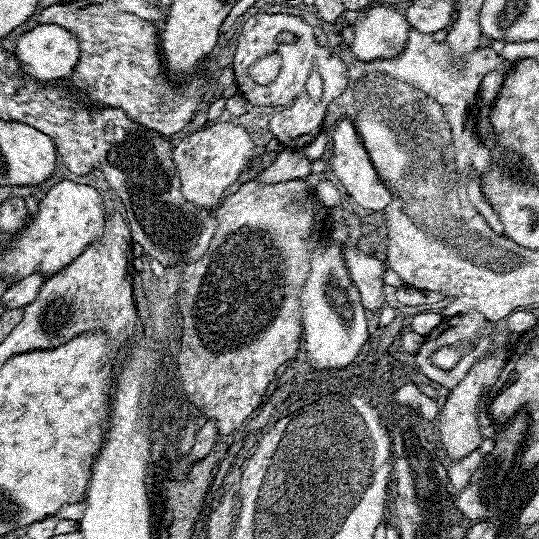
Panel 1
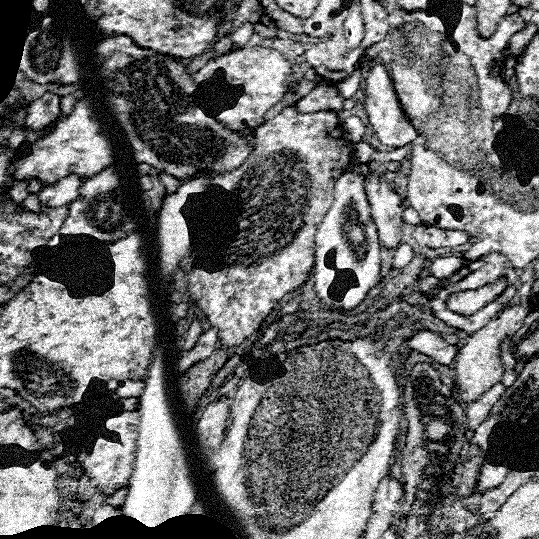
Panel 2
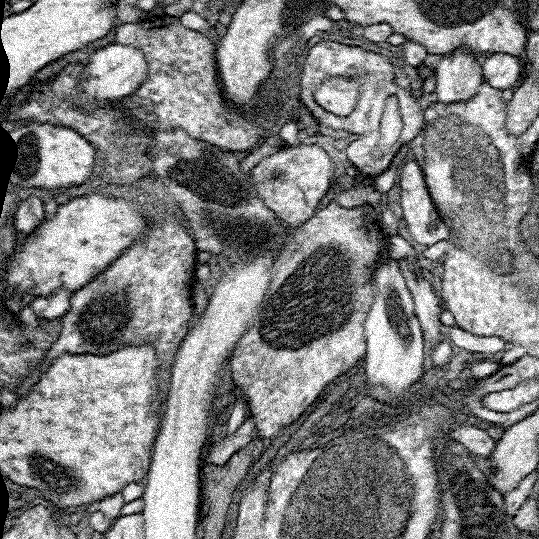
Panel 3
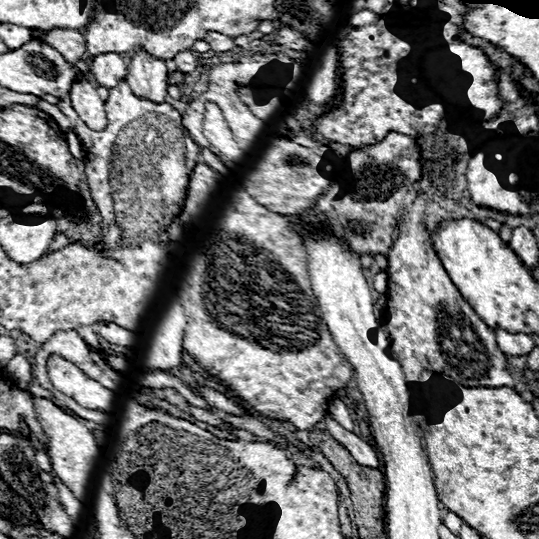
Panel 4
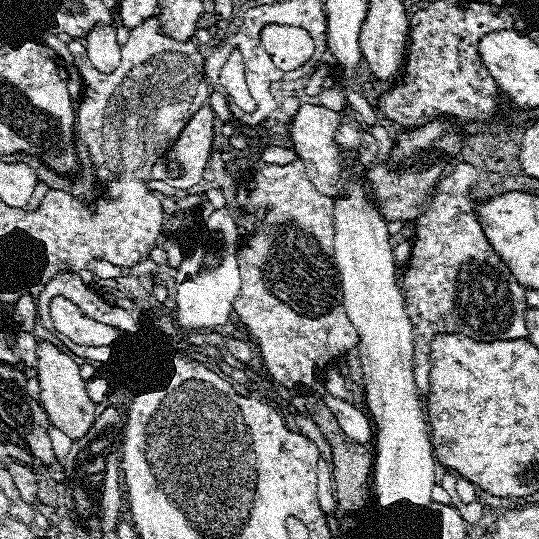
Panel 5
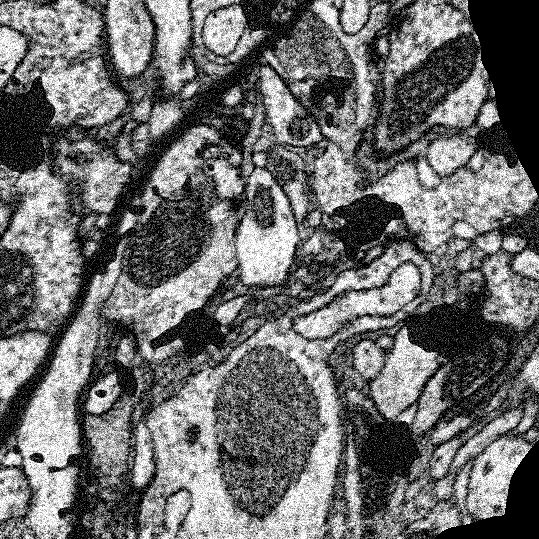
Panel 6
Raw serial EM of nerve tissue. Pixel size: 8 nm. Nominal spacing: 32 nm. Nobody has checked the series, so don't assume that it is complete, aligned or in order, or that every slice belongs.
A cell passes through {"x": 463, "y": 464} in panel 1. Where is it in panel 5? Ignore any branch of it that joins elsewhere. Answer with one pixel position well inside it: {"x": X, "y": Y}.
{"x": 61, "y": 445}

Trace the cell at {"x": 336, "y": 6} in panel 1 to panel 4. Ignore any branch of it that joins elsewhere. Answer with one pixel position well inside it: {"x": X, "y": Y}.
{"x": 185, "y": 62}

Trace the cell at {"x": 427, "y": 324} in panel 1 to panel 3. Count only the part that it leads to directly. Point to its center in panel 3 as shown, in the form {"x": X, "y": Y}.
{"x": 481, "y": 370}

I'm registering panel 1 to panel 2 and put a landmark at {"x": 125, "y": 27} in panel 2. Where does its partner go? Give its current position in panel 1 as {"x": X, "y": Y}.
{"x": 114, "y": 101}

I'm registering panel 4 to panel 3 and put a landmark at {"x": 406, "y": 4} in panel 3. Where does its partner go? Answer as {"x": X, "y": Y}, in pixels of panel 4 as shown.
{"x": 194, "y": 11}

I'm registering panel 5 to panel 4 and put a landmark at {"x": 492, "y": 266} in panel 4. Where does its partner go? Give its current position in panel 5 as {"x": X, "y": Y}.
{"x": 535, "y": 230}

